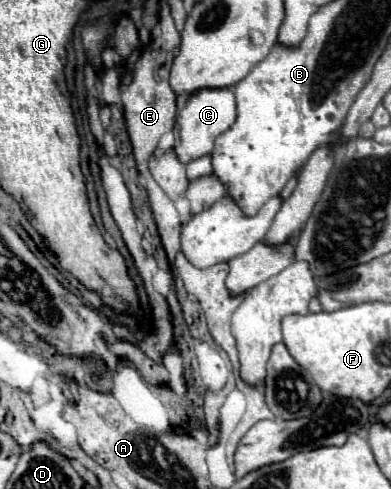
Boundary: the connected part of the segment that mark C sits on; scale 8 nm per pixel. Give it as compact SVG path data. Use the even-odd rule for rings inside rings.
M230 88L220 90L200 90L192 94L184 106L184 110L176 118L176 144L174 154L182 164L188 164L196 158L212 154L214 140L226 132L236 120L236 100Z

